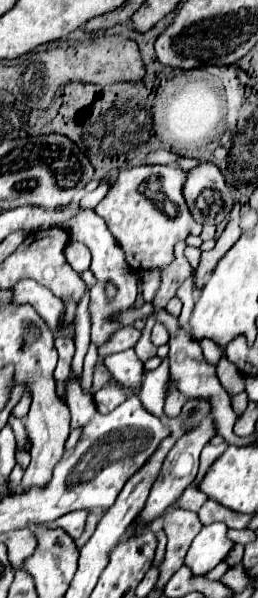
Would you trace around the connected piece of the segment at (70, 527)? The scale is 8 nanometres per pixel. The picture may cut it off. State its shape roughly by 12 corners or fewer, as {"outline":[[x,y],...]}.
{"outline":[[88,510],[68,512],[48,524],[62,528],[74,540],[84,530]]}

